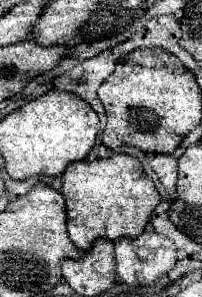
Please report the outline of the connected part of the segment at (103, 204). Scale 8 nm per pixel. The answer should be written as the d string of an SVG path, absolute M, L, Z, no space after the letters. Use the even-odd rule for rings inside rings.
M113 154L111 158L93 162L73 162L67 166L61 180L61 194L67 204L69 238L83 252L91 250L91 244L97 238L115 242L119 238L135 238L143 234L153 210L161 202L153 180L145 178L139 160L127 154Z

